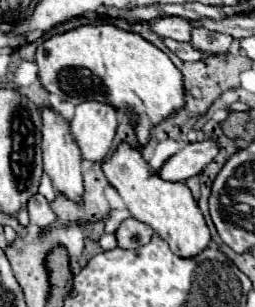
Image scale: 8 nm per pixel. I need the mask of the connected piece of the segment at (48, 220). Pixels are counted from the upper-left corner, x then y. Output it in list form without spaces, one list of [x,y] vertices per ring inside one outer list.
[[[41,194],[31,196],[29,202],[27,202],[27,208],[29,208],[29,220],[31,220],[31,224],[39,226],[39,228],[45,228],[45,226],[53,224],[55,218],[57,218],[57,214],[51,210],[47,198],[41,196]]]

